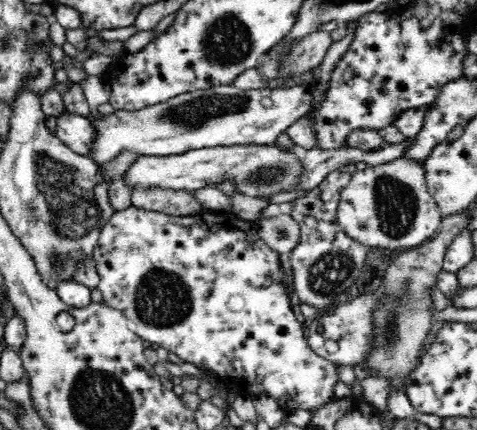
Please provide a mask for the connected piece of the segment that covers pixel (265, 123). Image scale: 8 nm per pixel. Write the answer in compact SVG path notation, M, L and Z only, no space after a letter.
M63 68L57 69L54 74L57 81L67 86L67 91L62 94L65 111L93 122L96 134L88 156L99 165L109 163L121 151L130 151L138 156L166 156L219 145L272 145L287 127L308 113L313 105L311 84L249 90L229 84L176 95L163 103L142 107L137 111L115 110L97 119L89 110L80 84L69 80Z

